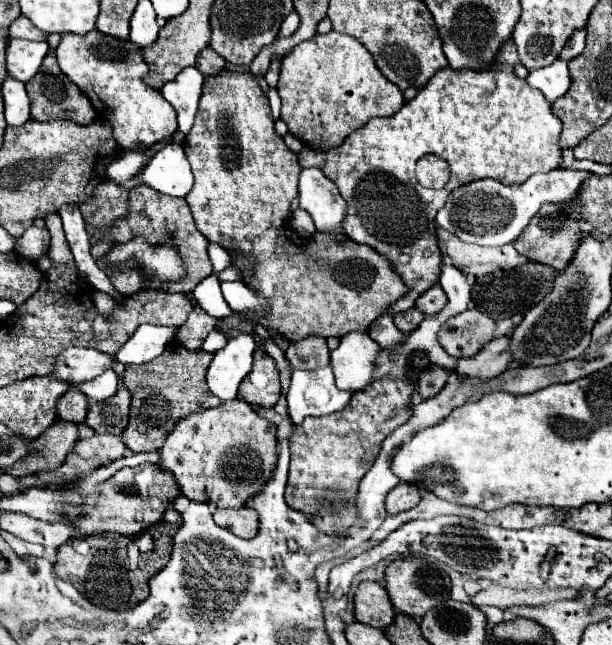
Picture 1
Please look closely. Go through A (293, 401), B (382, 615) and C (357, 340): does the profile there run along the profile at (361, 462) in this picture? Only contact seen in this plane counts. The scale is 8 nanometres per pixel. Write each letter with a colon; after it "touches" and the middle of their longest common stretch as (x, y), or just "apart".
A: touches (327, 414)
B: apart
C: touches (362, 388)

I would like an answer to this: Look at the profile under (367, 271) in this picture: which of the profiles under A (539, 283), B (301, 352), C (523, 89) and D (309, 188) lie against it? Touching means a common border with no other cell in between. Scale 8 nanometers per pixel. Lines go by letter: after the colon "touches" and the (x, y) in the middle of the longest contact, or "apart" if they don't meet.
A: apart
B: touches (308, 336)
C: touches (390, 262)
D: touches (297, 190)

